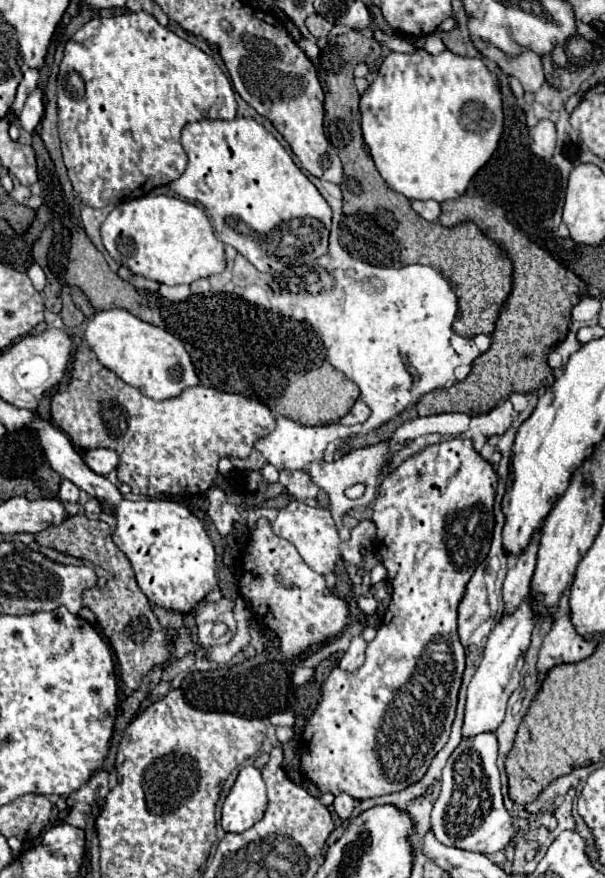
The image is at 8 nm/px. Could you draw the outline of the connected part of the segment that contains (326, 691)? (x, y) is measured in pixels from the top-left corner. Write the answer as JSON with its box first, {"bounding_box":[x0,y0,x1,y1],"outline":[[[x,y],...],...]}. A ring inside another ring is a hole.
{"bounding_box":[299,439,499,801],"outline":[[[449,439],[449,441],[443,441],[443,443],[429,445],[423,451],[405,459],[397,469],[393,469],[383,479],[381,491],[379,491],[379,495],[375,499],[375,505],[373,505],[373,517],[371,519],[377,525],[379,555],[381,555],[383,565],[387,567],[389,581],[393,585],[393,593],[391,593],[391,603],[385,611],[383,623],[377,629],[375,639],[367,645],[367,657],[365,657],[363,667],[357,673],[343,673],[339,667],[335,667],[323,683],[323,695],[321,695],[321,701],[319,701],[313,717],[305,725],[303,741],[301,741],[301,749],[299,749],[301,773],[305,773],[317,785],[317,789],[321,793],[333,793],[333,795],[347,793],[355,801],[363,801],[363,799],[375,799],[375,797],[381,797],[381,795],[403,791],[409,785],[415,785],[427,773],[431,761],[435,759],[435,755],[447,743],[447,739],[451,735],[451,725],[453,725],[453,719],[455,719],[457,693],[459,693],[463,671],[465,671],[465,649],[459,643],[459,635],[457,635],[457,607],[459,607],[459,603],[465,595],[465,587],[467,587],[469,579],[473,577],[477,565],[485,561],[485,557],[489,553],[489,547],[491,547],[491,533],[493,533],[493,525],[495,525],[493,501],[495,501],[497,479],[499,479],[497,471],[493,469],[493,465],[489,461],[485,461],[475,451],[471,439]]]}

